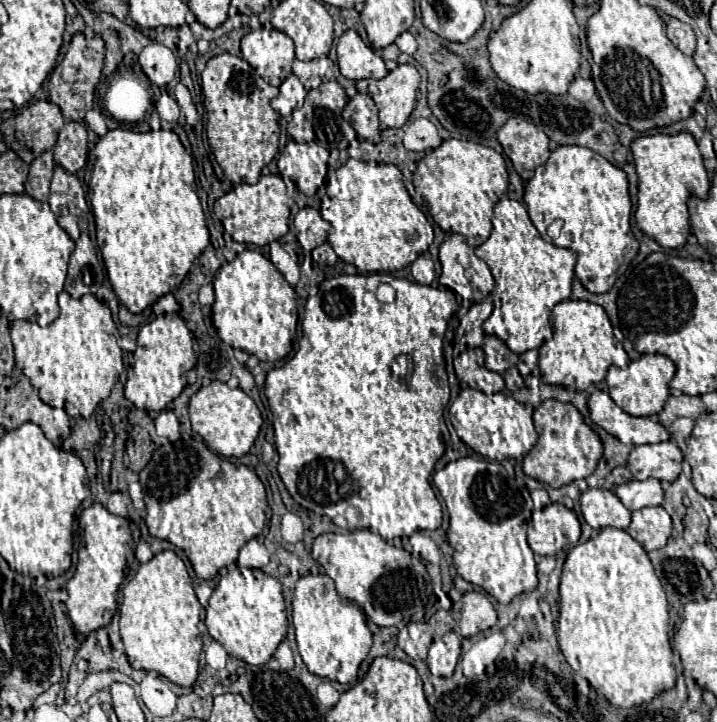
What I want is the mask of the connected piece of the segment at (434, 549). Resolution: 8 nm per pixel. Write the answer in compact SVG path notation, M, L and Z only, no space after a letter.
M416 532L414 536L410 536L410 544L414 548L414 554L418 554L422 560L440 564L442 554L440 554L438 544L426 532Z

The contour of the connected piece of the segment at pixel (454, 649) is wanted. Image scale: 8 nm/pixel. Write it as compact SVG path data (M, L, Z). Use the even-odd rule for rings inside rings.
M454 632L444 634L442 638L436 638L428 650L426 664L434 676L450 678L454 674L456 662L460 658L460 638Z

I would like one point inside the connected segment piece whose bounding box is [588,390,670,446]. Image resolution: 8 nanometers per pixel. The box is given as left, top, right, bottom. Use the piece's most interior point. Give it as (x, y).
(630, 430)

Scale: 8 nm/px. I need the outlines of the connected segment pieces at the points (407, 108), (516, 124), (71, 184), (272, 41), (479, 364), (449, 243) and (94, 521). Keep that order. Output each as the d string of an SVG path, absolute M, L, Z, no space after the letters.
M398 64L398 68L394 68L392 72L388 72L386 78L382 80L362 79L356 82L356 89L372 96L378 112L380 112L380 122L386 128L402 128L408 120L408 116L412 114L414 106L416 106L416 92L418 92L418 84L420 84L420 74L414 66L410 64Z
M510 118L498 130L496 138L524 182L528 182L534 176L534 170L550 156L548 136L522 118Z
M60 166L54 170L52 186L50 186L50 208L58 220L58 224L68 232L72 240L76 240L86 228L86 216L90 212L80 180L74 174L68 174Z
M274 28L252 30L242 38L242 58L270 86L280 86L292 74L294 42Z
M477 347L468 349L454 358L453 365L457 378L470 388L482 390L484 394L494 394L504 390L504 380L500 374L484 368L484 352Z
M452 234L440 246L440 284L470 303L482 302L494 290L494 278L484 260L474 254L466 238Z
M92 504L82 512L82 540L78 548L78 566L74 576L68 580L68 618L80 634L90 634L110 624L118 608L118 588L134 560L134 542L128 520L110 514L102 504Z

